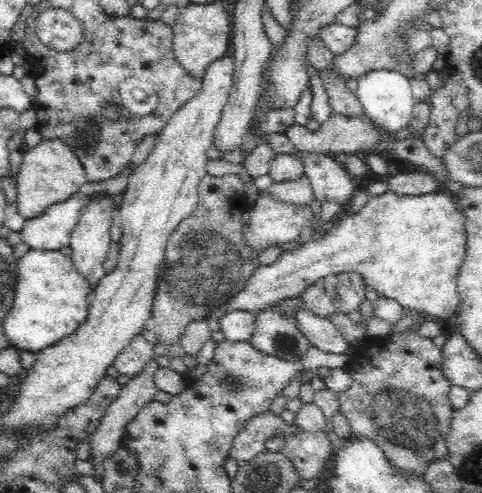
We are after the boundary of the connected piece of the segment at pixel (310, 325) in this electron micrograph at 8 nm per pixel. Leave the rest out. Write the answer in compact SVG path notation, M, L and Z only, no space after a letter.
M308 309L297 314L298 326L314 347L323 351L347 352L351 346L330 320L317 317Z

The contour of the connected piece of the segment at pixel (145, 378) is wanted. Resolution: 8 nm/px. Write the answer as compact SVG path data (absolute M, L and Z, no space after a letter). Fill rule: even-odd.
M150 361L135 377L131 378L125 385L122 386L118 398L108 406L104 416L100 420L100 424L91 436L91 457L94 459L94 464L99 468L102 473L101 465L99 464L105 457L113 454L125 439L126 426L136 416L140 408L147 402L154 401L156 396L156 385L154 385L154 372L158 367L157 363Z

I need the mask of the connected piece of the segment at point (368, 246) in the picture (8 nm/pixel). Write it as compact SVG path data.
M386 192L381 195L372 196L364 207L362 207L359 212L345 216L343 219L337 219L334 221L333 227L330 227L327 235L319 241L310 240L307 243L301 245L297 250L292 251L291 253L282 253L278 260L272 263L271 265L260 265L254 272L253 276L250 277L248 284L244 287L243 291L240 291L226 306L222 306L216 314L218 317L221 317L226 310L245 310L250 312L253 315L256 315L263 307L268 306L268 304L274 304L274 302L280 302L282 298L290 298L290 296L295 295L304 295L307 289L316 282L321 282L323 278L326 278L330 275L337 275L342 273L357 272L363 276L365 283L368 287L375 290L378 293L379 298L384 298L386 300L394 300L396 303L400 304L402 308L408 308L411 312L418 312L426 317L426 319L432 319L434 321L446 320L450 318L454 312L458 312L461 306L461 298L459 297L457 291L457 278L458 270L462 266L466 257L466 233L465 233L465 218L454 205L451 197L448 197L441 193L430 193L430 194L421 194L421 195L408 195L402 196L394 194L392 192Z

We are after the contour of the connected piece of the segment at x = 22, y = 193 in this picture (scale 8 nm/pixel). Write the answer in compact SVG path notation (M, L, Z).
M41 138L34 147L23 153L16 178L17 209L25 219L36 218L56 202L70 197L87 182L85 168L76 150L62 138Z

